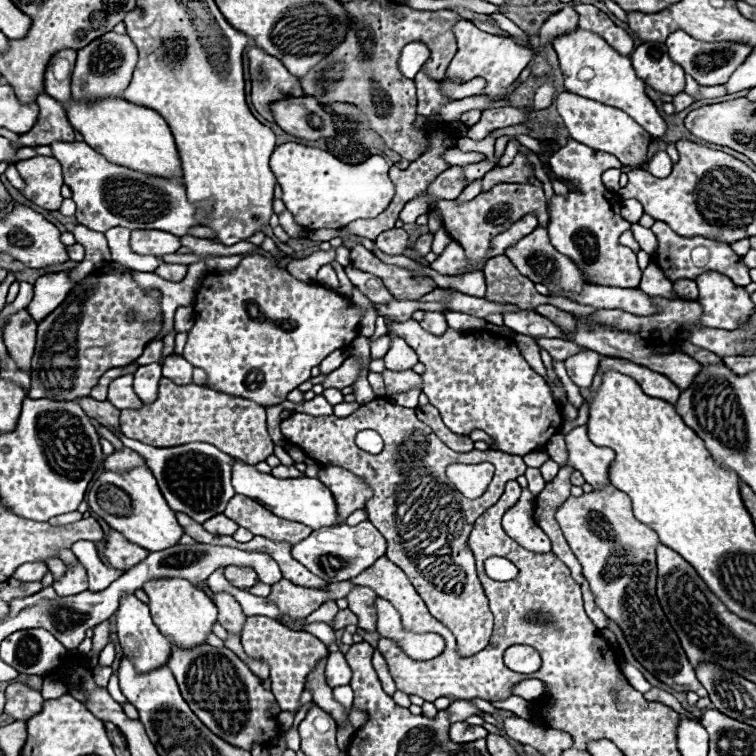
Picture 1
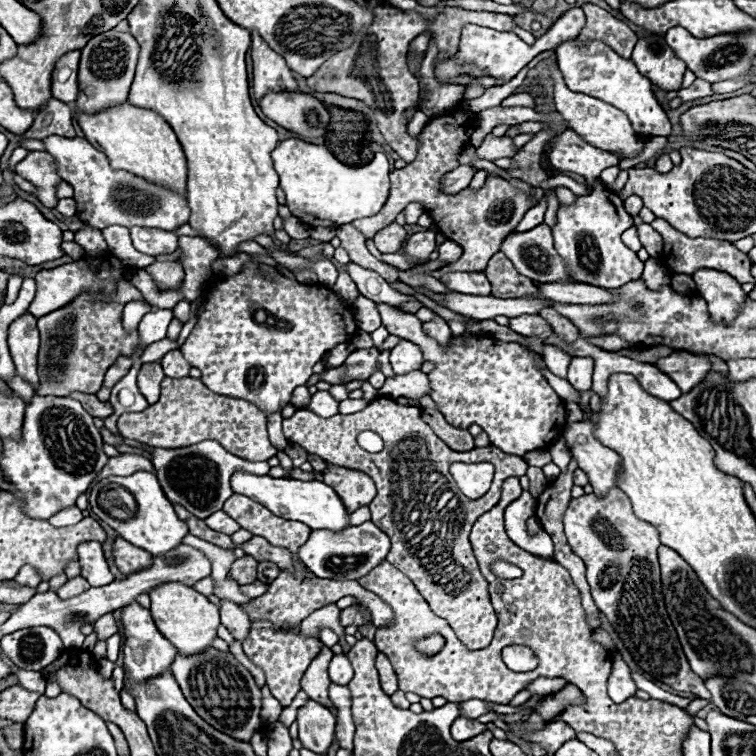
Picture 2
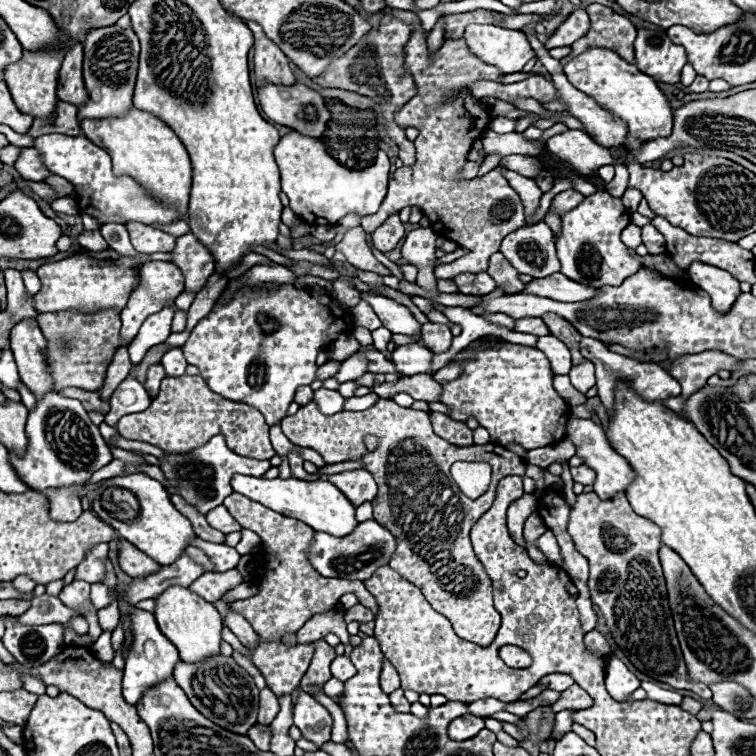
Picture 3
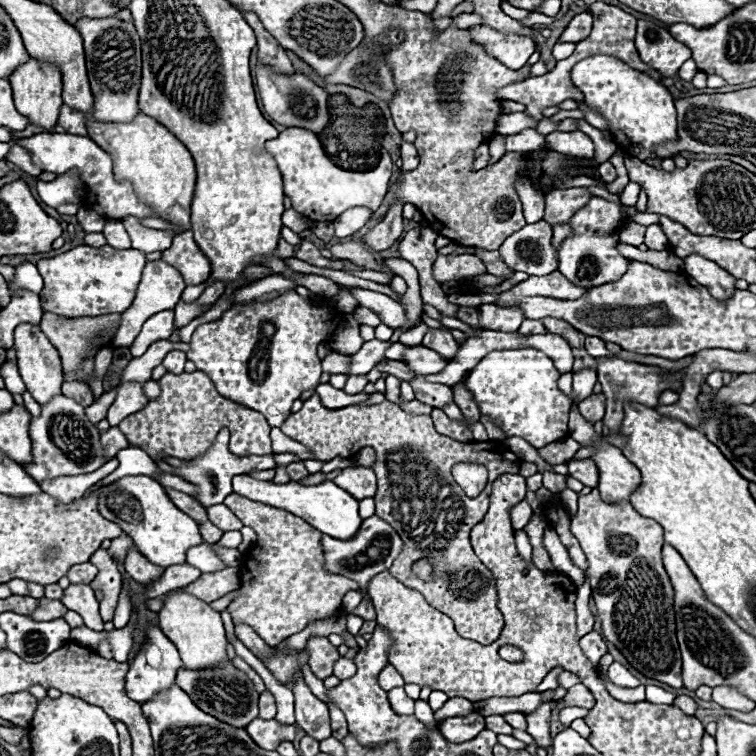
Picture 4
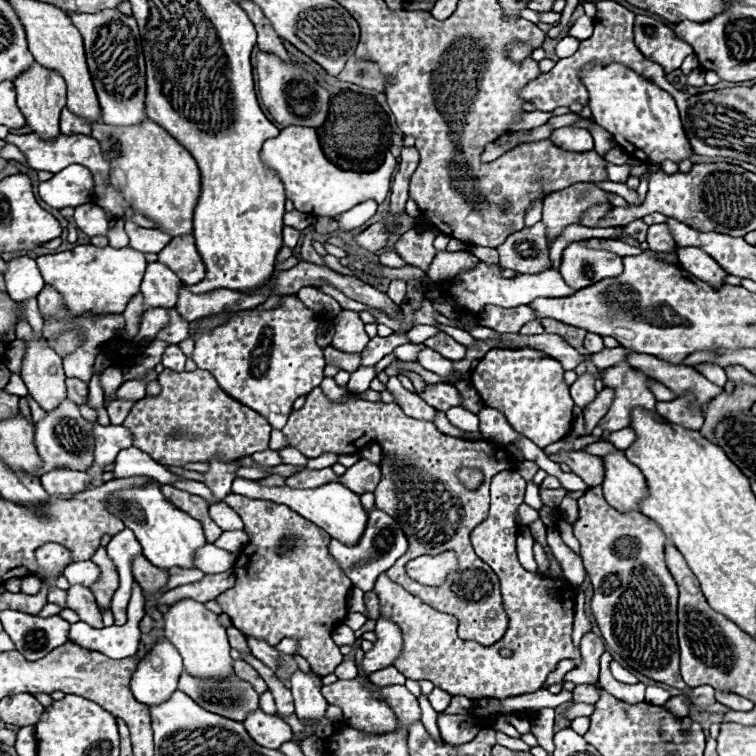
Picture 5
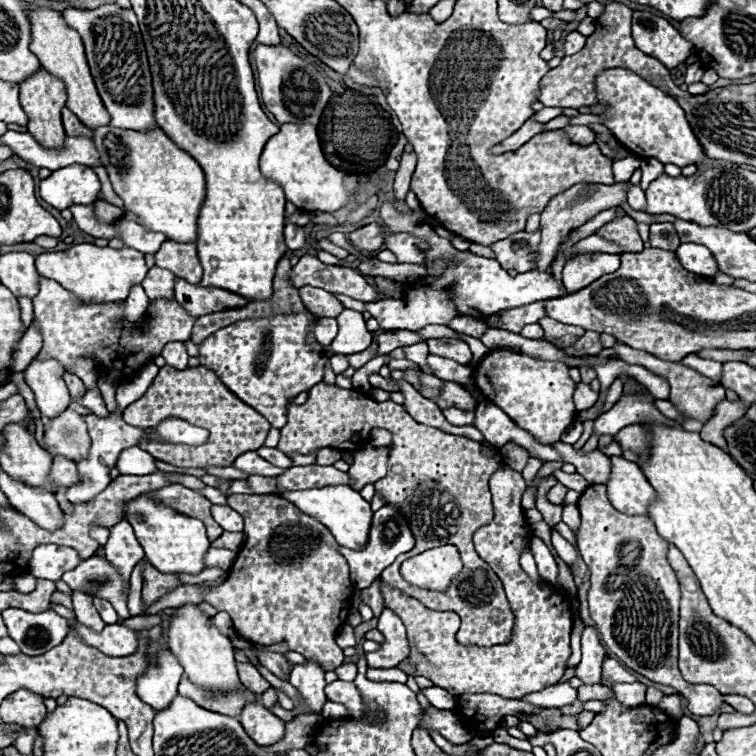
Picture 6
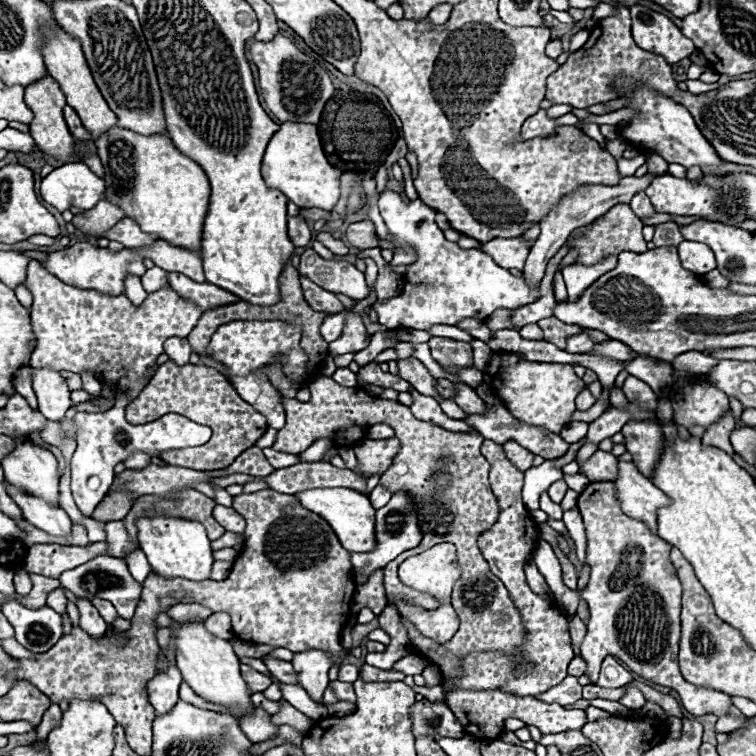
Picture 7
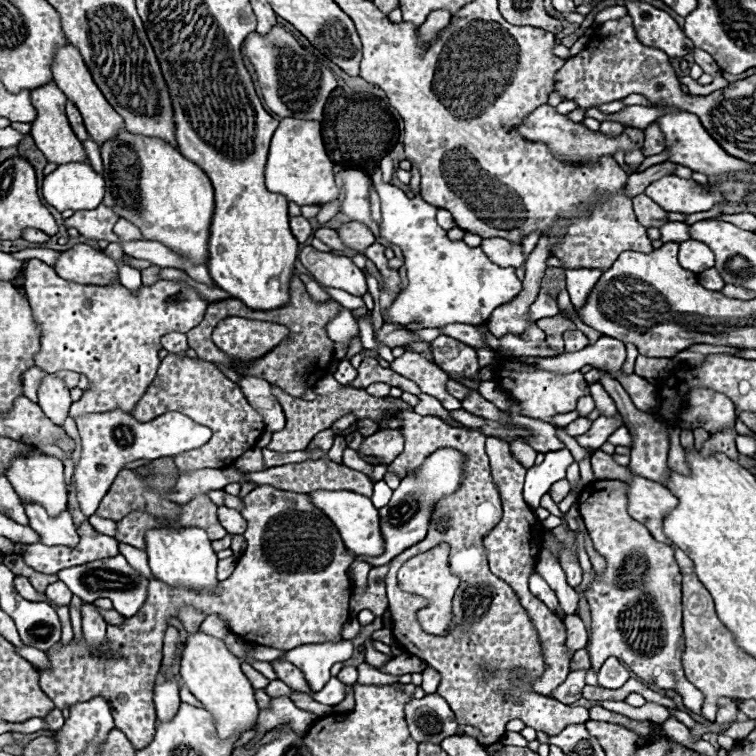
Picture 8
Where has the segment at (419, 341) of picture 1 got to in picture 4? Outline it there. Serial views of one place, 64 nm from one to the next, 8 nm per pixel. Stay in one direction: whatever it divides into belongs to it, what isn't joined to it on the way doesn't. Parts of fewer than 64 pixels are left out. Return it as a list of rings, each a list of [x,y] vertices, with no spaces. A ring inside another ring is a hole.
[[[352,288],[350,292],[360,302],[360,306],[374,310],[380,316],[380,320],[386,326],[390,326],[392,330],[400,330],[406,326],[404,306],[398,304],[396,300],[392,300],[390,296],[380,294],[380,292],[372,292],[372,290],[362,290],[362,288]],[[516,348],[488,352],[460,384],[472,392],[480,414],[490,416],[490,420],[504,430],[506,438],[518,436],[530,446],[542,448],[568,434],[568,412],[572,402],[558,390],[558,378],[558,370],[544,352]]]

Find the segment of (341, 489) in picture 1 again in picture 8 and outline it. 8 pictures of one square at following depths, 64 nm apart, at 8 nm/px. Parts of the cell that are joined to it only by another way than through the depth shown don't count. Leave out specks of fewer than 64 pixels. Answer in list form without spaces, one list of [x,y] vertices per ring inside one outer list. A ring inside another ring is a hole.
[[[380,430],[380,432],[376,432],[364,440],[364,448],[358,448],[358,454],[374,456],[376,462],[370,462],[370,464],[376,466],[376,464],[390,464],[402,452],[402,448],[404,448],[404,438],[398,430]]]

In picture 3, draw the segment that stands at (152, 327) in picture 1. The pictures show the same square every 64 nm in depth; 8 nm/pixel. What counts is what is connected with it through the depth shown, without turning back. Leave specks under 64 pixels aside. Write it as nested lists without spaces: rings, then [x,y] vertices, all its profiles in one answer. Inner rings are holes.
[[[106,308],[98,312],[80,312],[80,310],[64,310],[52,314],[40,314],[38,318],[40,330],[46,338],[46,360],[48,372],[52,376],[52,390],[62,392],[64,388],[80,388],[98,392],[104,384],[104,374],[108,364],[114,358],[118,348],[128,348],[124,340],[120,340],[120,310]]]

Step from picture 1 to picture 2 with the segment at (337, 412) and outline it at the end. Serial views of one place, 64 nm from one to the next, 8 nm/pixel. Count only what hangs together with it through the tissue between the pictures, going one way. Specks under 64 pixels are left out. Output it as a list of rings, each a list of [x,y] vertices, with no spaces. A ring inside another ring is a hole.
[[[348,398],[348,400],[340,402],[338,414],[354,414],[354,412],[364,410],[368,404],[370,404],[370,402],[366,402],[366,400],[350,400],[350,398]]]

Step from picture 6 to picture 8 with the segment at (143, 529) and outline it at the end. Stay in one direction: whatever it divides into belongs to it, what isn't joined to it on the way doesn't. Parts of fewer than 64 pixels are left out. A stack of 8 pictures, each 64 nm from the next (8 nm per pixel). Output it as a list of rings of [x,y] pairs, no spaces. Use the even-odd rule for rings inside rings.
[[[196,526],[152,528],[146,532],[146,552],[148,552],[152,576],[170,586],[180,586],[190,590],[210,590],[218,584],[216,580],[218,558],[202,528],[196,528]]]

